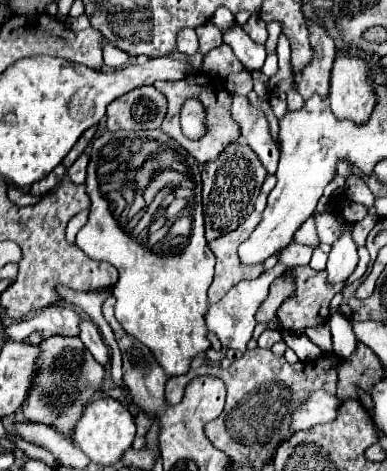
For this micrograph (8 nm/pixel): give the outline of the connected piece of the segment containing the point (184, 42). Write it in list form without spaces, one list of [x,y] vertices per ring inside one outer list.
[[[181,29],[179,33],[177,33],[177,51],[181,51],[181,53],[189,53],[189,55],[193,55],[193,53],[197,53],[197,33],[195,33],[195,29]]]

